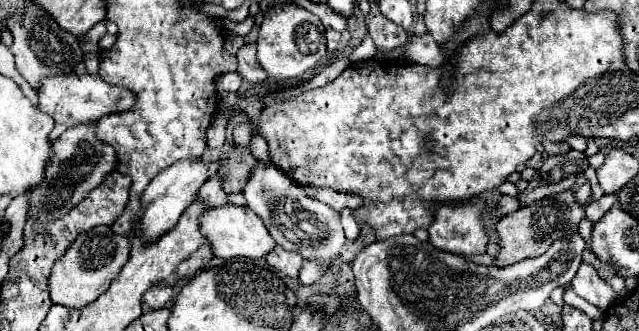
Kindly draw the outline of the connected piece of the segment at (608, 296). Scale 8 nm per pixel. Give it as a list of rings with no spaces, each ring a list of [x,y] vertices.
[[[581,262],[575,278],[573,278],[573,288],[575,292],[585,298],[587,302],[591,302],[593,306],[597,306],[599,310],[609,310],[615,302],[617,302],[617,294],[609,288],[609,284],[605,280],[599,278],[597,274],[597,268],[587,264],[587,262]]]

